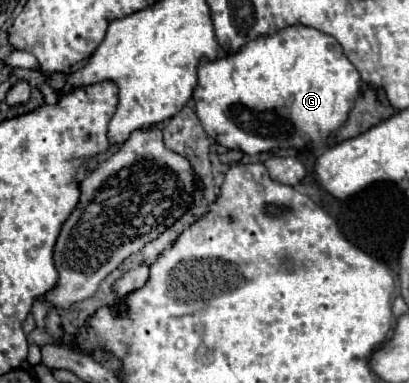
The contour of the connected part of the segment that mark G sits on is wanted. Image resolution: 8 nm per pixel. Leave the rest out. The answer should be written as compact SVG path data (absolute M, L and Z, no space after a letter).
M295 25L295 27L285 27L283 31L279 31L275 35L267 35L267 37L259 37L255 41L249 41L235 55L227 55L227 57L217 59L217 61L205 61L203 59L199 65L199 85L193 93L193 99L195 99L195 109L199 115L199 121L211 139L215 139L217 143L221 143L227 149L237 149L237 151L243 151L247 155L259 155L259 153L267 153L269 149L289 149L289 147L301 149L301 147L307 147L307 143L313 149L325 147L325 143L329 141L329 133L333 133L339 125L345 123L345 119L347 119L347 115L355 103L355 95L359 91L361 91L361 77L359 77L357 69L349 63L349 59L343 55L341 45L327 33L321 33L321 31L311 29L311 27Z

